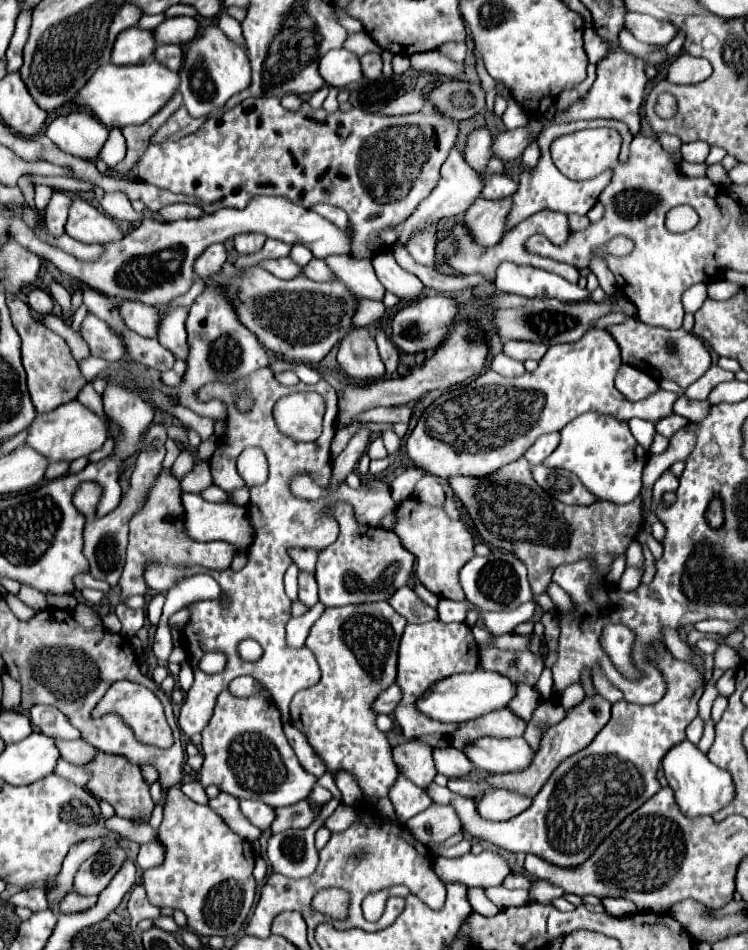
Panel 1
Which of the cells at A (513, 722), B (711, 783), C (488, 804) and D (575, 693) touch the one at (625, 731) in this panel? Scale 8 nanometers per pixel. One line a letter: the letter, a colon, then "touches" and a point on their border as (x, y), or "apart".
A: apart
B: touches (670, 749)
C: touches (503, 819)
D: apart

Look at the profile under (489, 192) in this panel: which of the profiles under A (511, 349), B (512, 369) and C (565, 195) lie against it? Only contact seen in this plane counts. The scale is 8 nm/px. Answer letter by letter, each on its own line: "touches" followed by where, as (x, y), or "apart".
A: apart
B: apart
C: touches (517, 188)

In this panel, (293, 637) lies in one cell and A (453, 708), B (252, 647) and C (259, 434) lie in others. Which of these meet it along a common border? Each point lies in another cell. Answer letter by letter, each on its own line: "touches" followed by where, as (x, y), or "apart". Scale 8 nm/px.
A: apart
B: apart
C: touches (286, 638)

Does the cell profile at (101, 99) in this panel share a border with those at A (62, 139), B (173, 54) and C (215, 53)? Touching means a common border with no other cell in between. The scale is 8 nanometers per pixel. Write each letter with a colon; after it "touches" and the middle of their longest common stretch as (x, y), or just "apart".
A: touches (96, 117)
B: touches (165, 65)
C: touches (179, 82)

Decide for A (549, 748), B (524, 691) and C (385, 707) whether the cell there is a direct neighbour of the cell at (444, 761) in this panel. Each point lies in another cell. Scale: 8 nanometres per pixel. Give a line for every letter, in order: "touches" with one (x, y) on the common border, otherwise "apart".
A: touches (459, 777)
B: apart
C: apart

